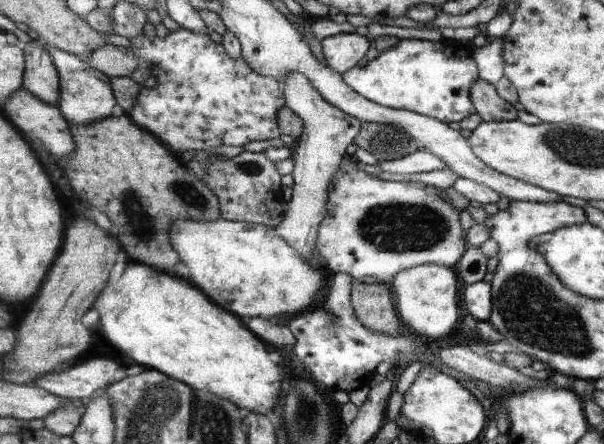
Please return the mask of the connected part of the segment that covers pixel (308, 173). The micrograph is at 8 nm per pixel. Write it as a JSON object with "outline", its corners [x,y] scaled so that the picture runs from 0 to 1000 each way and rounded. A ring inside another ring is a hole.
{"outline":[[[480,160],[465,187],[474,236],[502,270],[503,293],[483,327],[482,356],[488,365],[487,383],[482,387],[487,401],[485,439],[472,455],[469,495],[454,518],[505,583],[520,588],[517,568],[526,545],[528,511],[536,491],[541,491],[545,414],[576,351],[573,333],[593,306],[601,273],[545,232],[498,162]]]}

